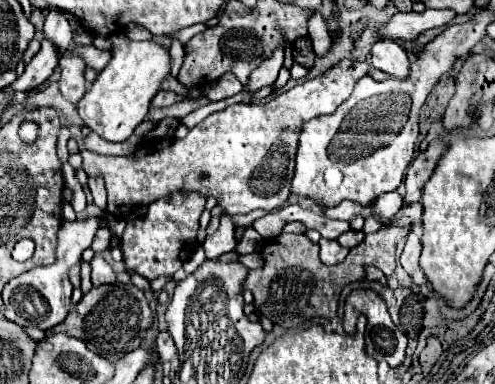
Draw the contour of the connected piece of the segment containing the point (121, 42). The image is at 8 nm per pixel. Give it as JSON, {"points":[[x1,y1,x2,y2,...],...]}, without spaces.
{"points":[[125,33,111,35,111,59,97,75,91,89,77,103,79,117,85,125,107,141,125,141,133,129,145,121,149,103,161,89,161,83,171,75,169,49,157,41,131,41]]}

